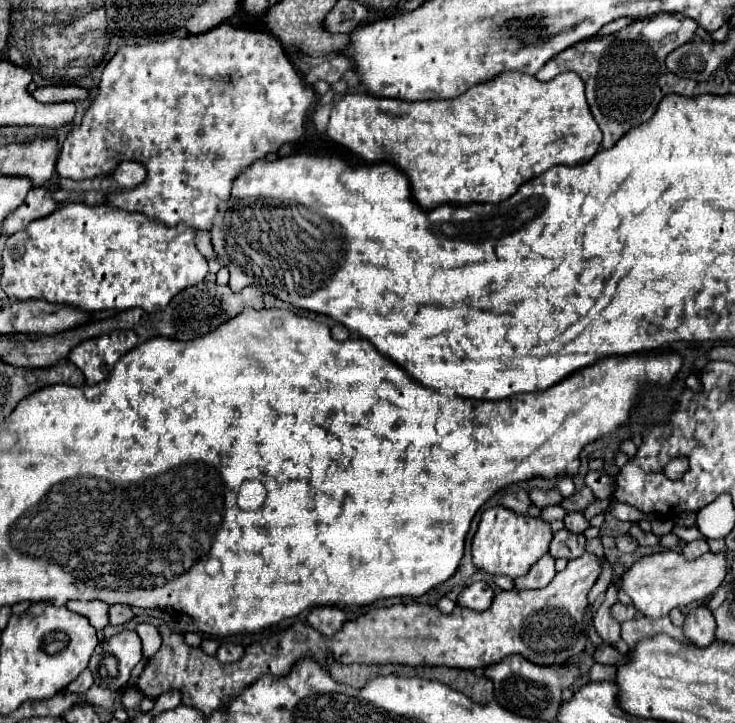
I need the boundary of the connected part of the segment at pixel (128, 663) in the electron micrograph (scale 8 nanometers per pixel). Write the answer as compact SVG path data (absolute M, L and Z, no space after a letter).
M123 632L99 644L91 656L89 670L95 676L95 684L115 690L129 682L131 670L143 658L143 646L137 632Z

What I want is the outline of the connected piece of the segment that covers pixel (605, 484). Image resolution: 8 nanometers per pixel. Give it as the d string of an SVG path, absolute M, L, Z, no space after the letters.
M589 472L585 476L585 484L593 490L597 500L607 500L613 496L613 482L609 476L599 474L599 472Z

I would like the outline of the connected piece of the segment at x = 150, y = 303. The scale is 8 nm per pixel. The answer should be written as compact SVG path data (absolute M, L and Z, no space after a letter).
M67 202L53 214L33 220L25 230L11 236L3 250L1 286L15 300L47 300L55 304L75 306L87 312L141 308L149 314L165 310L167 302L179 290L203 282L207 276L207 260L195 248L193 228L177 224L173 228L151 222L143 214L129 214L109 206L87 206L83 202Z

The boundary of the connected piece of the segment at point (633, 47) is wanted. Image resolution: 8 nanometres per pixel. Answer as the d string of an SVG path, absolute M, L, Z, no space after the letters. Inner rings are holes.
M659 14L653 16L653 20L649 18L635 20L631 26L619 30L619 34L603 38L599 46L587 46L587 40L583 40L567 48L565 52L549 60L535 74L535 78L541 82L549 82L565 70L577 72L585 82L591 114L603 132L601 146L611 148L625 132L647 122L655 114L657 104L665 94L675 92L681 96L693 96L695 82L685 78L675 78L675 74L667 70L665 58L675 48L691 42L695 30L697 24L691 18L675 14ZM657 18L667 18L667 20L657 20Z

